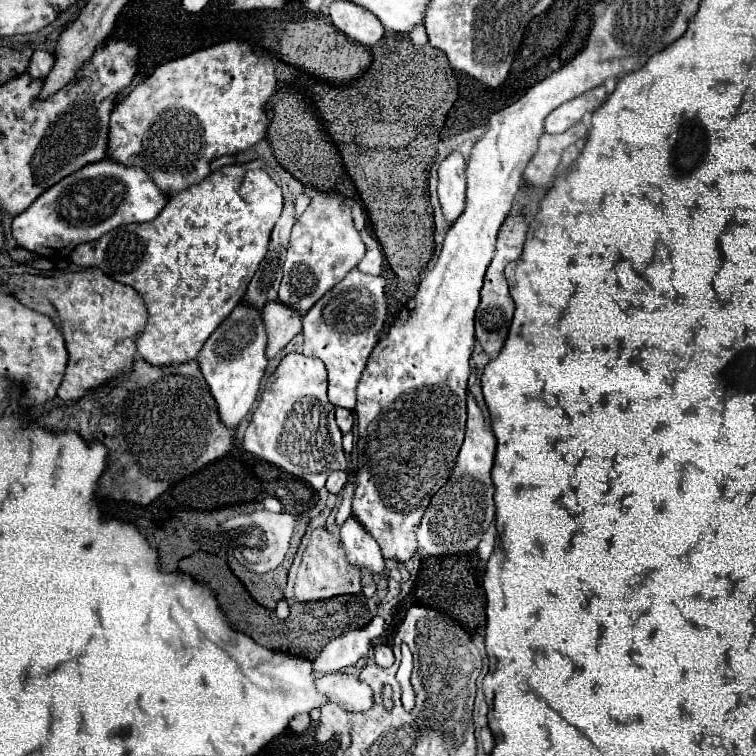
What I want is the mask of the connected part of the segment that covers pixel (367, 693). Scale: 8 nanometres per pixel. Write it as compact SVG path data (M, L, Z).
M326 674L316 680L316 686L320 692L330 696L330 702L336 702L350 712L364 712L374 704L372 688L360 682L360 678L354 674Z

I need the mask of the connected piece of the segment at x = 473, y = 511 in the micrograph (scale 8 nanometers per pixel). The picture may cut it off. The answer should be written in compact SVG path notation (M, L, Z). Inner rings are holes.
M468 396L468 422L466 422L466 436L464 444L458 452L456 466L444 484L440 488L416 530L418 546L430 554L430 556L446 556L456 552L472 552L482 534L488 530L488 526L494 522L494 484L490 480L490 470L494 464L494 450L496 450L496 438L490 428L486 428L484 416L480 406L472 396Z

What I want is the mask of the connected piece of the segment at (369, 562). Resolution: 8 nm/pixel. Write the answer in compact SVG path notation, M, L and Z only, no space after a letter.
M356 516L346 518L340 528L340 540L344 544L350 564L366 568L372 574L382 574L386 570L380 546L372 536L368 536L368 532L364 532L364 526L358 524Z

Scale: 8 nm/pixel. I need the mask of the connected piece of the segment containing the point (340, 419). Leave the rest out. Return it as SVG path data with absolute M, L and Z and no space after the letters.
M336 408L336 422L338 422L338 426L340 426L342 434L350 432L350 430L352 430L352 422L354 422L352 412L350 412L350 410L346 410L346 408Z

